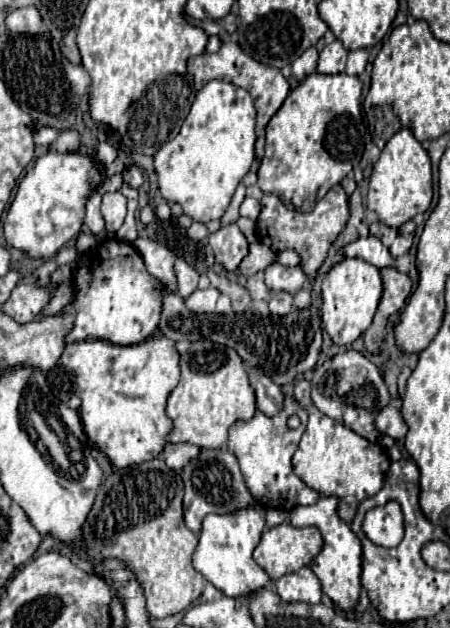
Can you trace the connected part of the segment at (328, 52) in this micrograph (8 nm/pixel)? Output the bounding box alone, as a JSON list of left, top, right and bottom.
[317,41,349,75]

